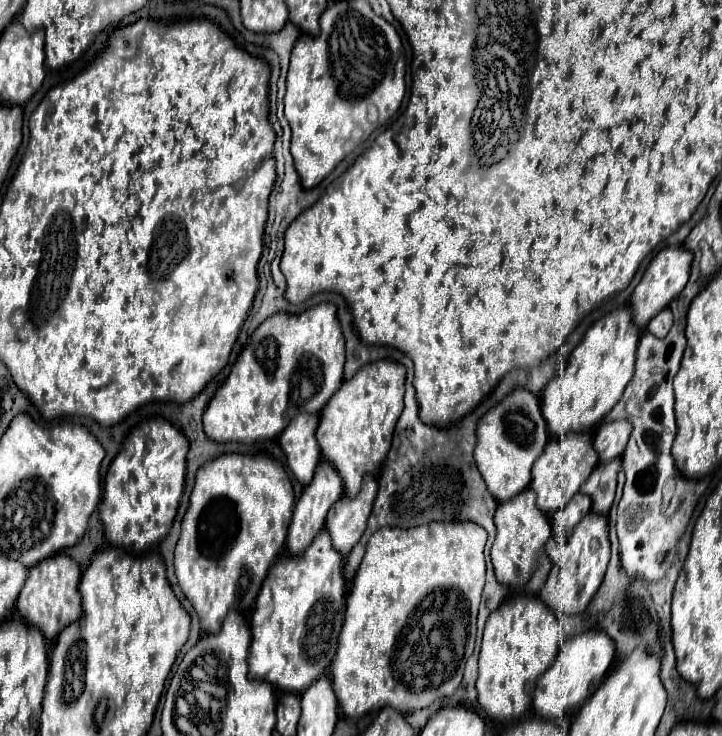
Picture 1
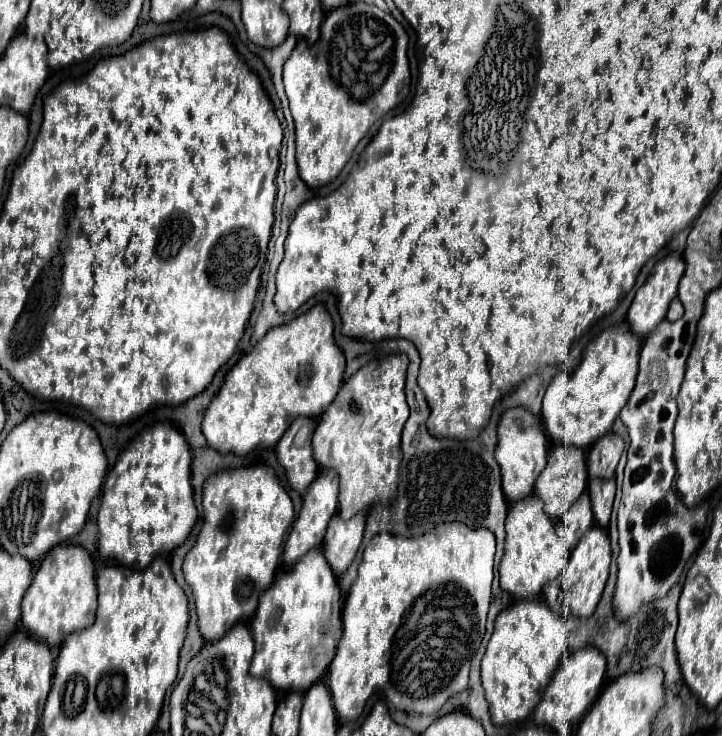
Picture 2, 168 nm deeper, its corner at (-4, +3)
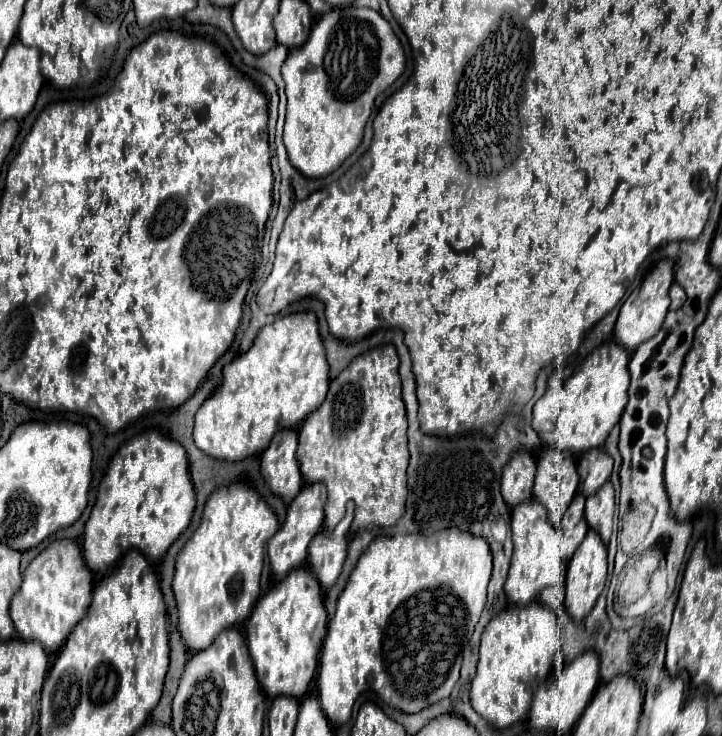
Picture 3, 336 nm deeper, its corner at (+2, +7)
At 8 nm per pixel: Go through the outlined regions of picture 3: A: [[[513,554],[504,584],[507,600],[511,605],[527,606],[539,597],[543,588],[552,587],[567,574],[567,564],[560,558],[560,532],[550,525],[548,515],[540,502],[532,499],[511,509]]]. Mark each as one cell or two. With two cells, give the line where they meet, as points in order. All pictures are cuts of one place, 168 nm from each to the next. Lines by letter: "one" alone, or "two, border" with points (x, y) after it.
A: one

